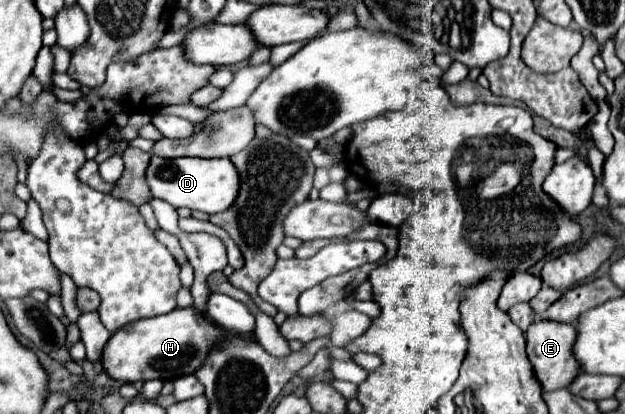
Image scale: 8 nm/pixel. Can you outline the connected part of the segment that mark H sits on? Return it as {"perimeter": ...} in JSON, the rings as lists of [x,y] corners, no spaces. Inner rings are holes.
{"perimeter":[[[195,307],[173,309],[165,315],[127,323],[119,331],[115,331],[107,341],[101,365],[111,379],[121,383],[175,379],[175,375],[187,375],[199,369],[209,349],[219,339],[219,327],[213,327]]]}

